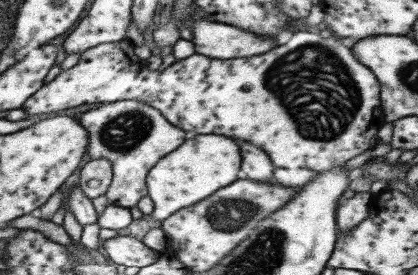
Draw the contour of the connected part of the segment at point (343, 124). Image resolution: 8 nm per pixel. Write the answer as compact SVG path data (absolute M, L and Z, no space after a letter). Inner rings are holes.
M297 31L292 34L289 40L285 44L277 45L275 48L268 50L267 52L256 54L255 56L245 58L230 58L227 60L219 60L218 58L207 58L202 54L196 52L185 59L177 59L167 66L163 71L153 70L150 71L146 68L146 61L138 59L133 55L134 45L125 38L118 40L117 42L104 42L92 46L90 49L83 51L80 54L79 61L71 66L71 68L60 70L59 74L56 74L49 82L43 83L23 104L20 109L26 114L24 119L33 118L44 118L45 116L53 115L59 110L67 110L67 108L73 108L74 106L81 106L81 104L107 104L109 102L115 102L119 100L135 100L139 102L147 102L151 108L157 109L167 122L170 122L173 126L184 130L190 135L194 134L217 134L227 136L229 138L237 138L235 141L247 140L251 142L253 146L259 146L263 148L263 152L267 152L269 160L273 162L273 166L277 168L309 168L309 170L315 170L315 172L321 172L329 170L334 166L344 164L347 160L351 160L353 156L361 154L366 150L373 149L377 141L377 129L384 124L383 116L380 110L380 86L375 78L375 75L362 64L359 64L355 57L352 55L351 49L347 46L347 42L340 37L332 35L328 38L321 38L319 33L313 33L308 31ZM339 68L341 68L341 102L339 102ZM309 78L317 78L319 82L317 84L311 84L311 82L303 82L303 88L297 88L297 84L301 80L309 80ZM319 90L327 90L329 96L337 96L335 102L329 102L325 106L321 106L321 112L317 112L317 96L319 96Z

